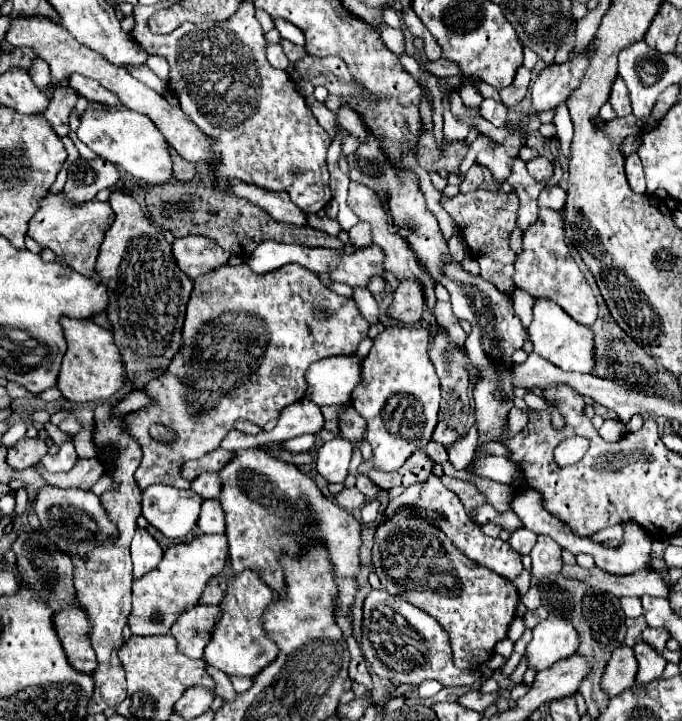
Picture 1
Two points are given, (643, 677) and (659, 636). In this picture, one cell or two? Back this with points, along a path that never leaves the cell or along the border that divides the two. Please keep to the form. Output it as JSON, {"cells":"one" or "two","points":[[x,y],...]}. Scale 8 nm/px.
{"cells":"two","points":[[641,640],[646,645],[649,645],[649,648],[652,648],[654,651],[657,651],[658,653],[662,654]]}

